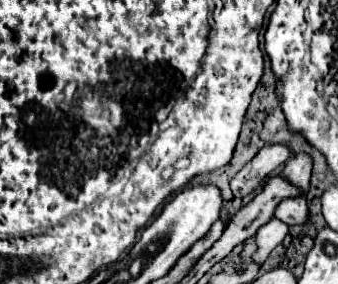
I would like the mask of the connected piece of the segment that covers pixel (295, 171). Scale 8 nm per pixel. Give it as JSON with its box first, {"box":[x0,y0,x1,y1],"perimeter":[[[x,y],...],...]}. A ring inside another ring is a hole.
{"box":[281,153,311,193],"perimeter":[[[303,153],[289,159],[281,173],[281,179],[289,181],[291,185],[297,185],[303,193],[307,193],[309,189],[309,177],[311,177],[311,157]]]}

